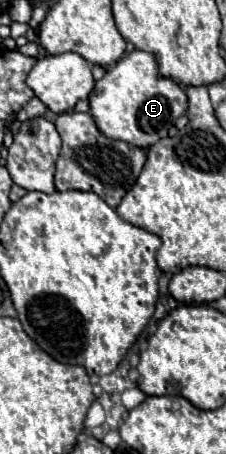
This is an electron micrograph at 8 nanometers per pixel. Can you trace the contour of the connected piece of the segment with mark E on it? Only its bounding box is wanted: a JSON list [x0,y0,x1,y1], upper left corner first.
[89,50,189,148]

